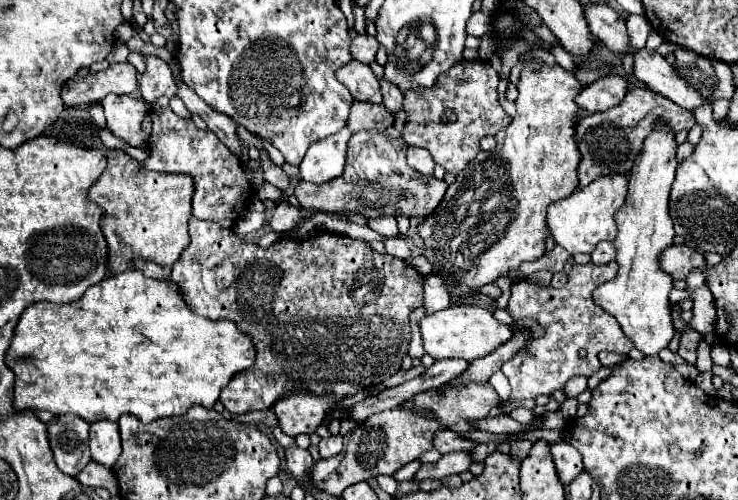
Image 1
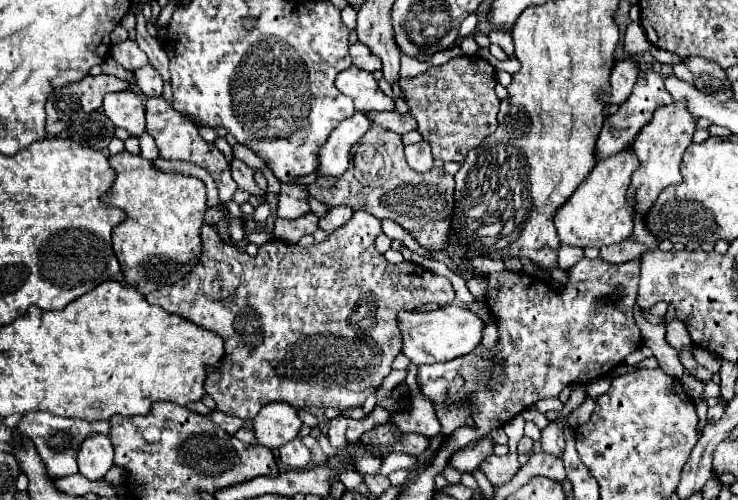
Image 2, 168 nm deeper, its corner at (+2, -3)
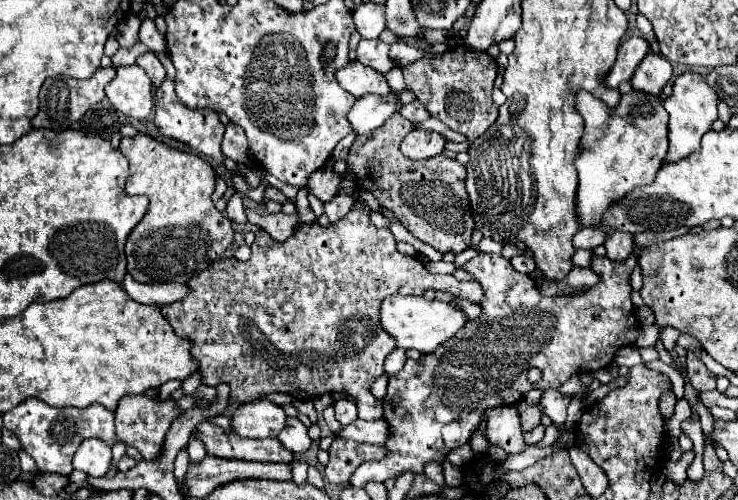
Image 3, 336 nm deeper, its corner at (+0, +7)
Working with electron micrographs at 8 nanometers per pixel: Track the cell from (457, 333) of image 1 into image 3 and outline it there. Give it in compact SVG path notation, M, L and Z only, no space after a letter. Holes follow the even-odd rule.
M387 296L383 298L383 304L379 308L379 322L383 330L395 338L399 348L413 348L421 354L429 354L435 350L435 346L453 338L457 330L461 330L467 322L467 316L447 302L427 300L423 296Z

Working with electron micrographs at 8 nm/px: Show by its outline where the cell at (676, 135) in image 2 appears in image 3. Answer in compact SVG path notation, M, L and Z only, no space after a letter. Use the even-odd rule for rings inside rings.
M689 70L673 80L673 94L669 98L665 98L663 104L665 104L665 110L669 112L669 152L667 152L665 160L675 162L675 160L681 160L699 150L701 136L705 132L709 132L713 122L717 120L719 96L707 84L703 74Z

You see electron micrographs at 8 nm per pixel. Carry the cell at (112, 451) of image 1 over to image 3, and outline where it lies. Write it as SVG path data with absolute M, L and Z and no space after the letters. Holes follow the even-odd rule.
M89 438L77 448L73 456L73 468L83 470L87 476L105 476L111 464L111 446L101 440Z

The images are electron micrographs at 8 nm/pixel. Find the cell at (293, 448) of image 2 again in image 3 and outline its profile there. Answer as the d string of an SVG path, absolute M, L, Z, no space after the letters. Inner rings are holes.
M287 418L287 424L285 424L285 428L279 432L279 442L287 448L287 450L291 450L291 452L295 452L295 454L301 454L301 452L307 452L309 450L309 446L311 446L311 438L307 436L307 428L305 428L305 424L299 420L299 418Z

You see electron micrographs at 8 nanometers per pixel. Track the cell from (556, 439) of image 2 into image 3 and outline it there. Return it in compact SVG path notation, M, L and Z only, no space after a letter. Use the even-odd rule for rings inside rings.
M547 388L541 396L541 406L545 406L545 414L553 420L553 424L563 424L567 418L567 406L573 400L573 394L561 394L557 388Z

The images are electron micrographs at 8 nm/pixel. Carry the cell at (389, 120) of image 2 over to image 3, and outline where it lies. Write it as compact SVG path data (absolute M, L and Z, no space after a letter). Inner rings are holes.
M413 100L413 102L405 104L405 106L401 106L399 114L401 114L403 118L407 118L409 122L421 122L421 120L431 118L431 114L427 114L427 110L423 108L423 104L421 104L419 100Z

